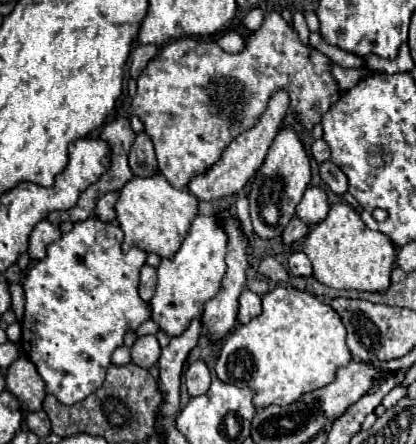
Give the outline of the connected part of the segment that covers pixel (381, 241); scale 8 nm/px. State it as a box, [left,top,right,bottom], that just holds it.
[302,202,396,292]

